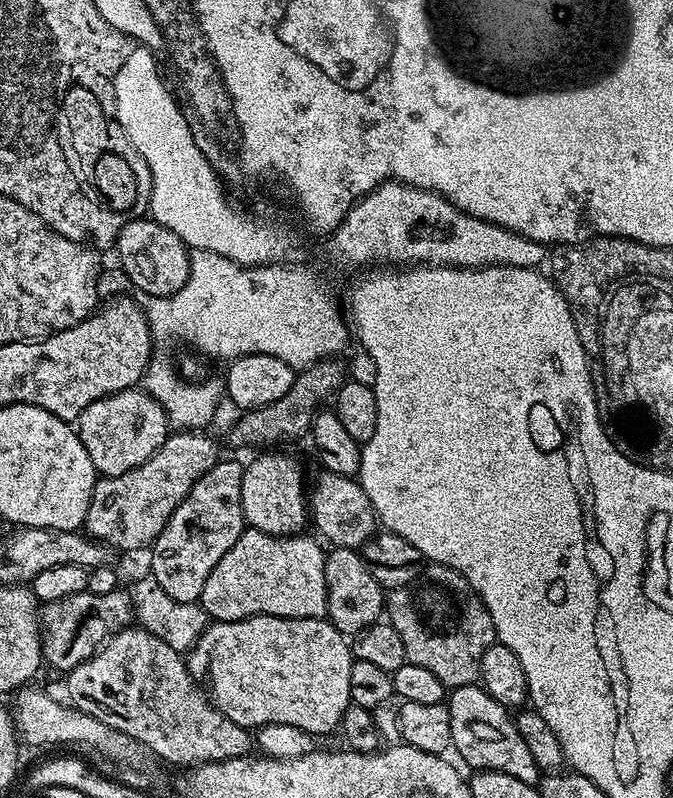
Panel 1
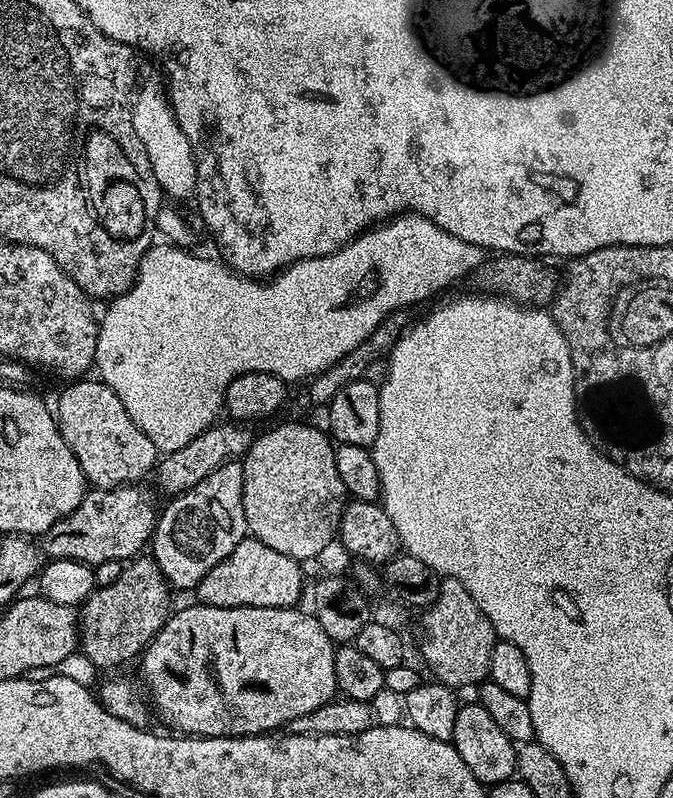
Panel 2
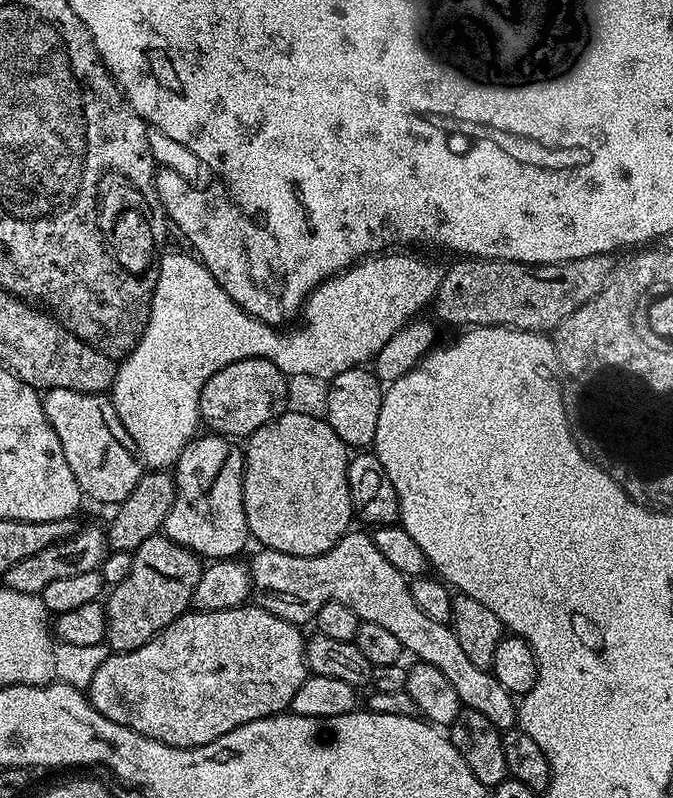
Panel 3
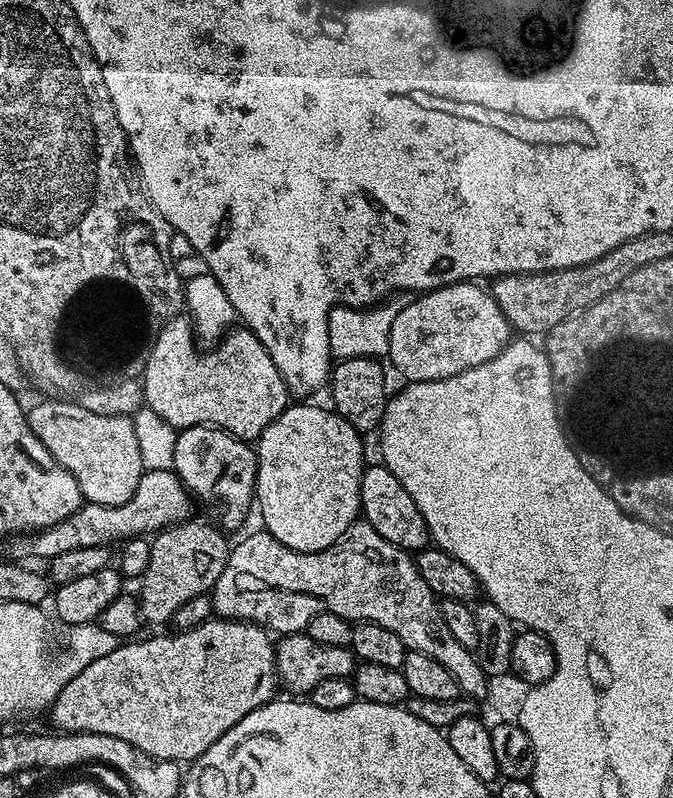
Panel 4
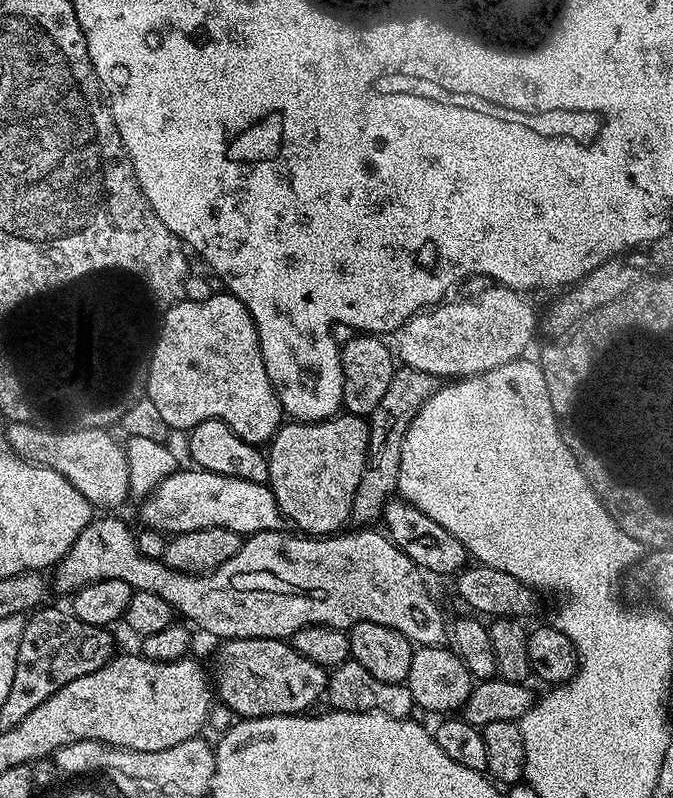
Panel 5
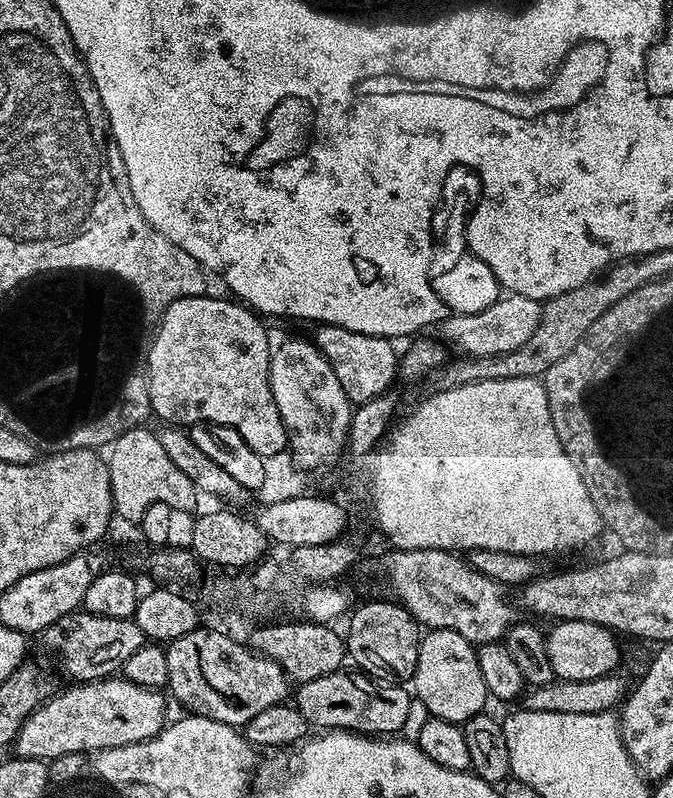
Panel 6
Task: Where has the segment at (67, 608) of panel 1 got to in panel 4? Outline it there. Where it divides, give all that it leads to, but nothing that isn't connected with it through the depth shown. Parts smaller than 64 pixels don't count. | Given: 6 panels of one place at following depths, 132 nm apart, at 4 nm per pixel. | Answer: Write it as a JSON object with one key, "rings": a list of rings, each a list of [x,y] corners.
{"rings":[[[189,518],[181,524],[171,524],[161,532],[151,537],[150,562],[146,565],[143,576],[138,581],[138,599],[140,602],[140,615],[145,621],[152,624],[168,624],[172,615],[178,610],[178,606],[186,606],[190,598],[211,593],[212,587],[218,582],[222,570],[228,561],[230,551],[230,540],[227,540],[225,533],[215,523],[207,524],[204,520]]]}

